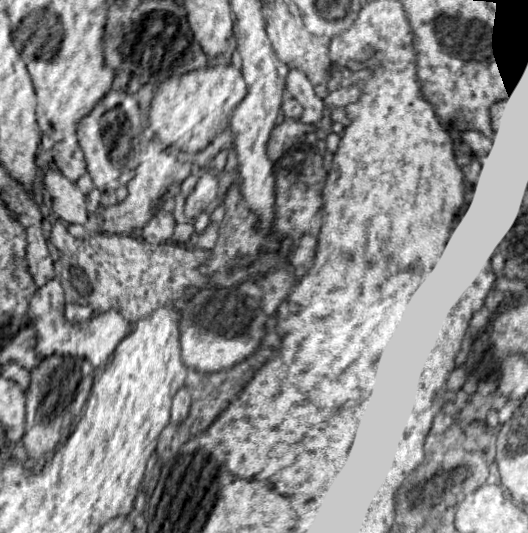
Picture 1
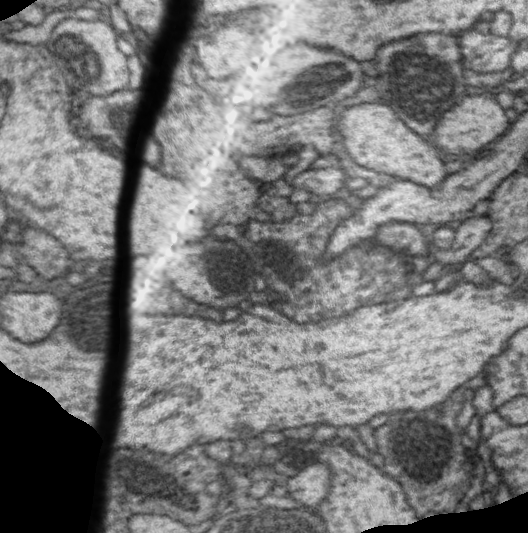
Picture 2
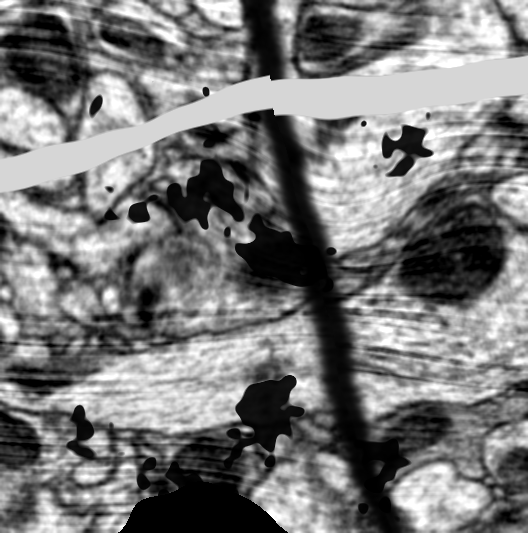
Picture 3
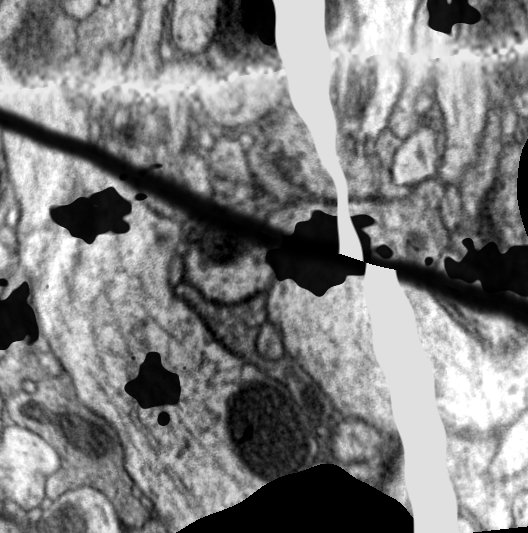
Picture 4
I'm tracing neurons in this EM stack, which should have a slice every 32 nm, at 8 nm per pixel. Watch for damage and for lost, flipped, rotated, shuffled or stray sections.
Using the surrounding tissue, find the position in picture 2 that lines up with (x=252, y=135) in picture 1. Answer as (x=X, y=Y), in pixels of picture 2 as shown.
(x=395, y=207)

